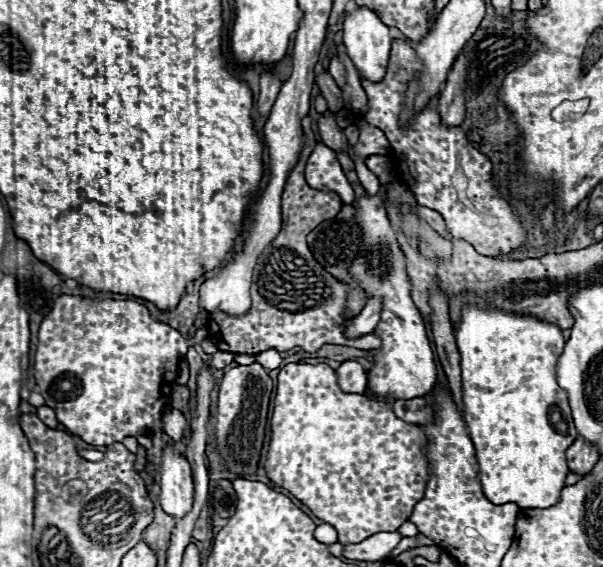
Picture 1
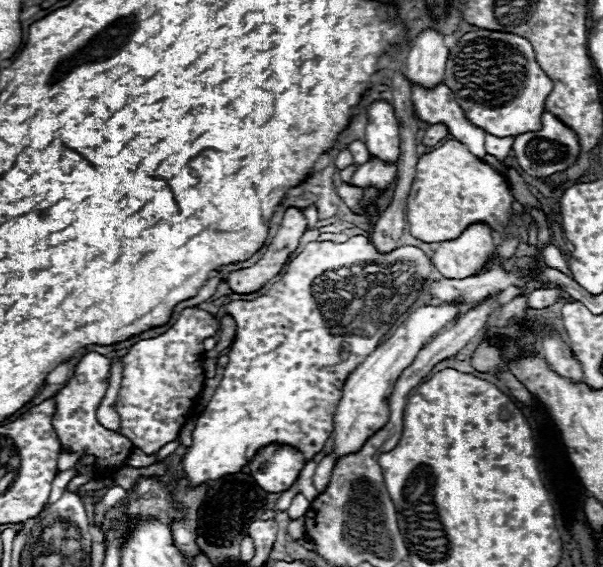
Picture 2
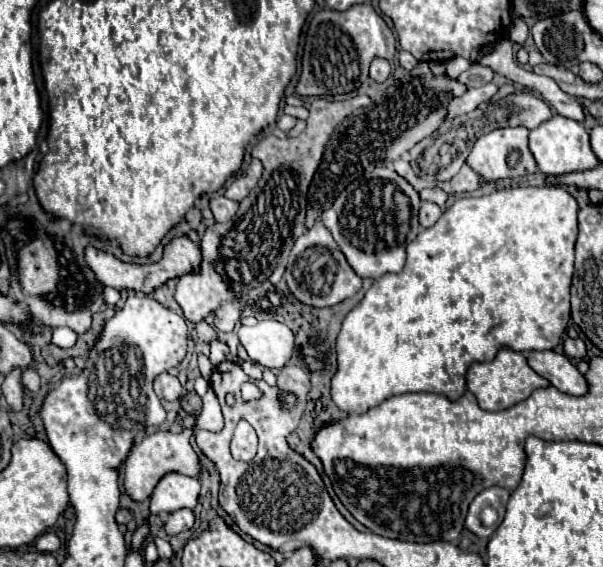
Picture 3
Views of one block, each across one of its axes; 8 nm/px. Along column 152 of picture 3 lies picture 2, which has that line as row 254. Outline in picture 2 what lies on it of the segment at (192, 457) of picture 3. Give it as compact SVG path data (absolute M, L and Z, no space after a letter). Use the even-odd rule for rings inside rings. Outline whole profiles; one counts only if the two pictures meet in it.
M470 224L456 240L442 242L432 256L432 264L444 278L472 276L494 252L492 230L488 224Z

